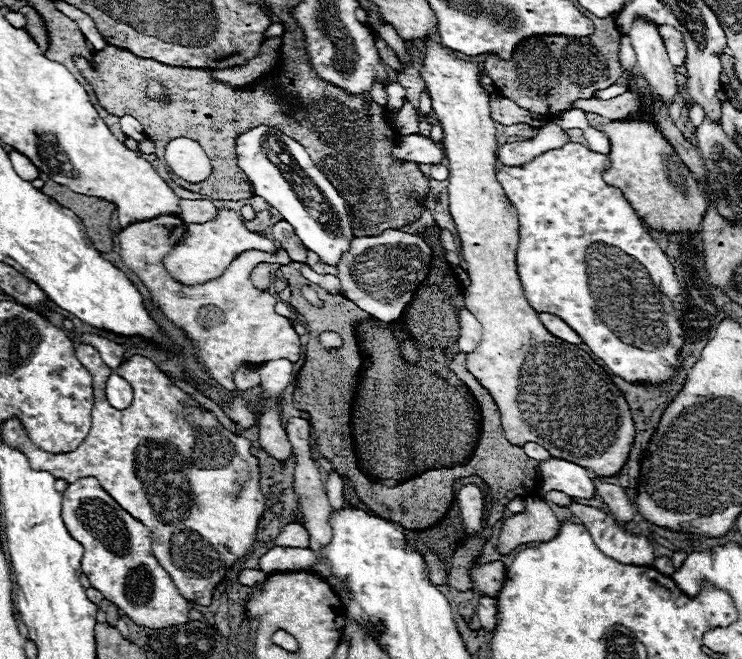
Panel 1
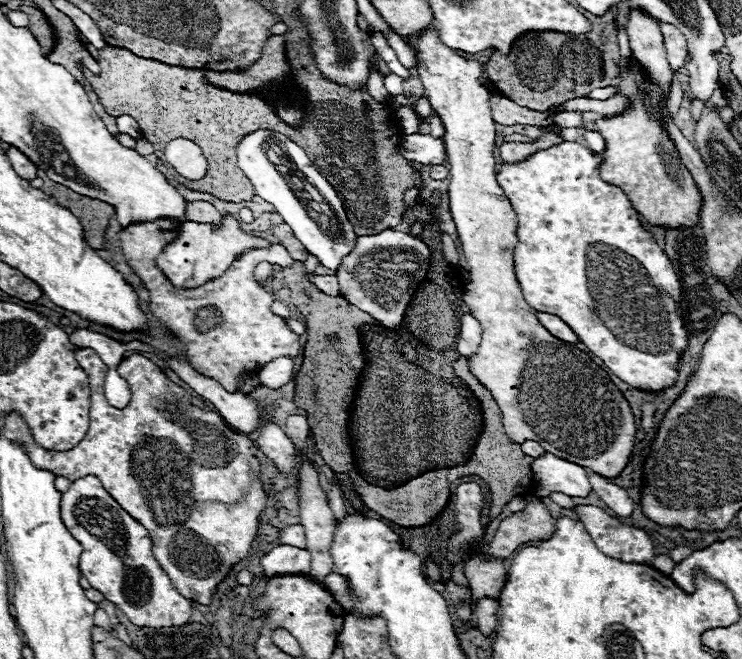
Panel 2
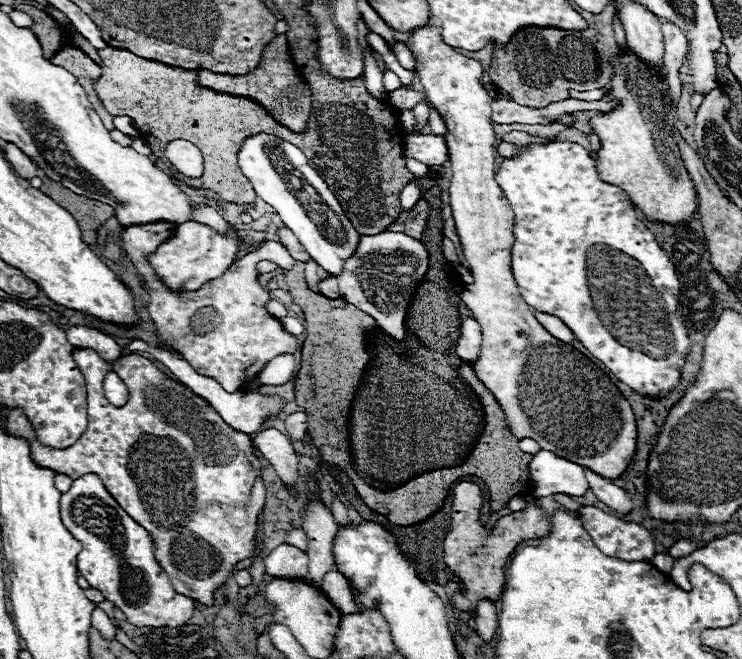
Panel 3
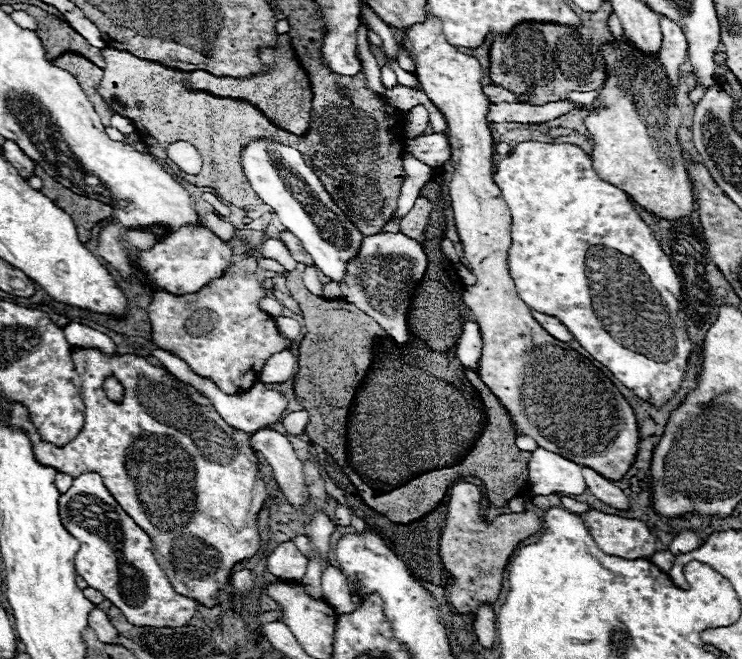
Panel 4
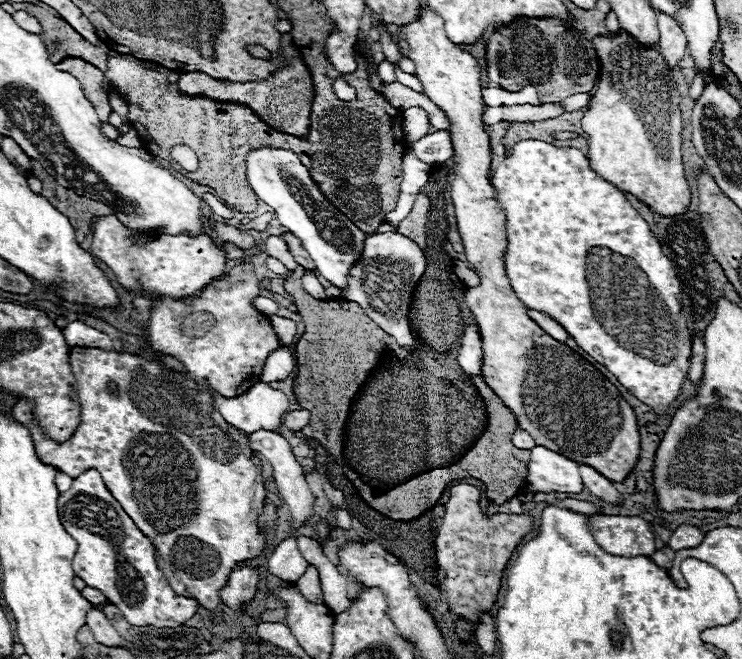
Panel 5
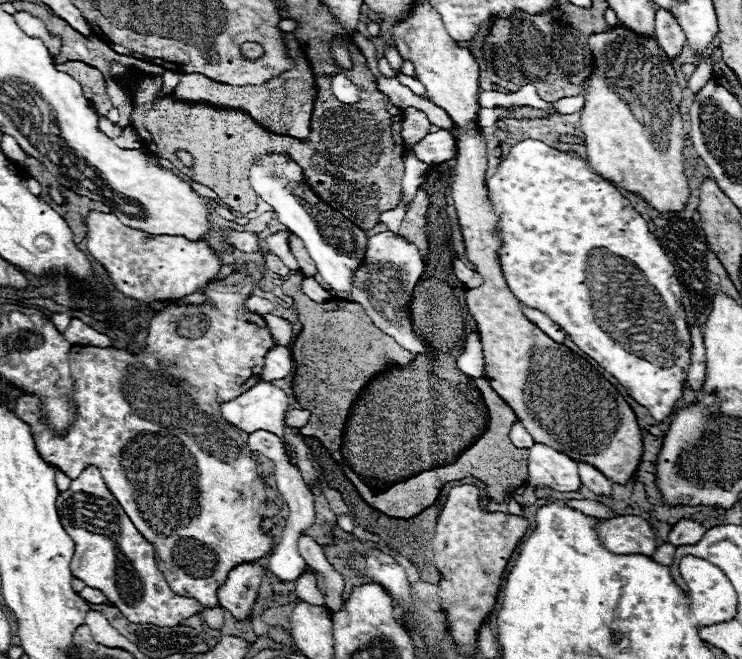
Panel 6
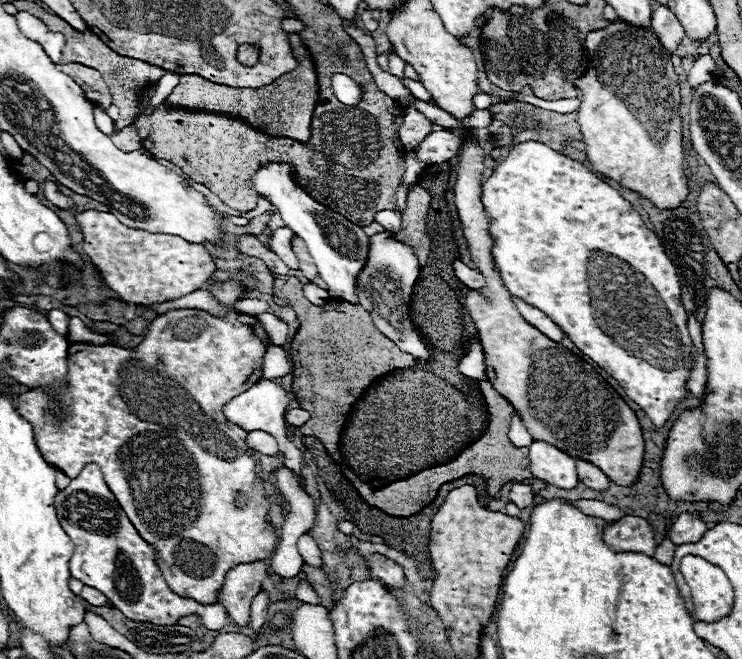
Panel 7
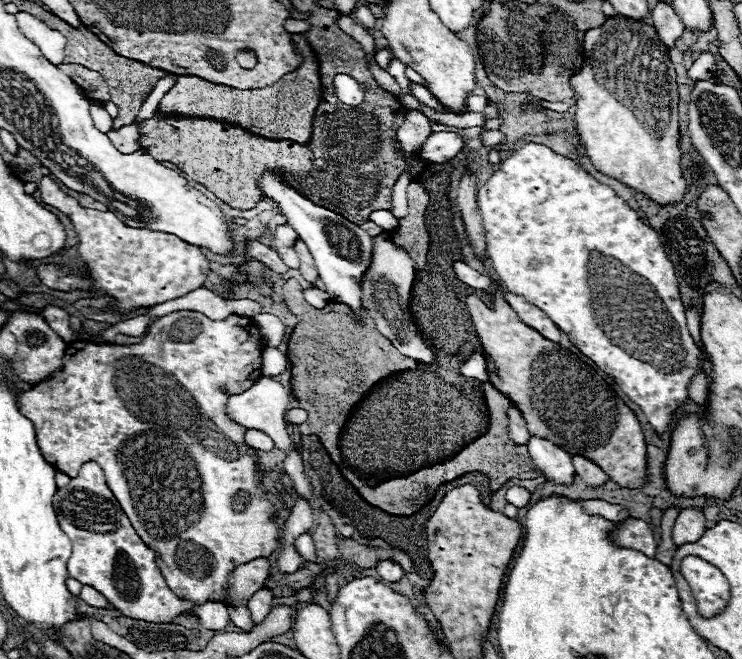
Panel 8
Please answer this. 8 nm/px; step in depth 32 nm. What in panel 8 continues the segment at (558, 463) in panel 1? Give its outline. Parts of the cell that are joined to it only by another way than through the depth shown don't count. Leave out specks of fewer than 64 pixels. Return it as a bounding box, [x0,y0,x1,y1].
[528,436,574,484]

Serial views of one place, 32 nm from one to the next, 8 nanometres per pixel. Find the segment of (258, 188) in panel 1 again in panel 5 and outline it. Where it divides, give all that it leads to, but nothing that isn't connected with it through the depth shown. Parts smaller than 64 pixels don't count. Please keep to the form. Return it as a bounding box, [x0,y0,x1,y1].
[246,148,366,288]

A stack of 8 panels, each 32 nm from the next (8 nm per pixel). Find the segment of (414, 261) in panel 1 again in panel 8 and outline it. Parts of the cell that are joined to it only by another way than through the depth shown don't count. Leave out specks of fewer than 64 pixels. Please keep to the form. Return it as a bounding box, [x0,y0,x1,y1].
[360,232,434,364]

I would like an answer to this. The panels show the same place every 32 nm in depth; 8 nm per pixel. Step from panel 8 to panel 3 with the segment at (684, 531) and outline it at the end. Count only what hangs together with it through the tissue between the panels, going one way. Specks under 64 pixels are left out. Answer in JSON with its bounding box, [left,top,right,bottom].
[670,540,696,560]

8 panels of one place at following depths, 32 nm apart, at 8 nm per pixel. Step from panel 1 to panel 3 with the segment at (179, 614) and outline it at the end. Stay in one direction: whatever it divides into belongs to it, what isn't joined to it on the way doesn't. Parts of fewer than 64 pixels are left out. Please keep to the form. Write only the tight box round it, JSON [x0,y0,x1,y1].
[60,474,194,628]

